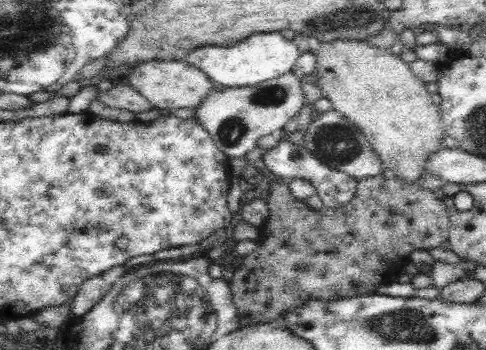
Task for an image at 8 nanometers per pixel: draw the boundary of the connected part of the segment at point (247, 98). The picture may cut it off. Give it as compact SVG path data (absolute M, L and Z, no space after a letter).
M294 74L264 81L253 87L214 89L194 108L193 119L204 127L216 147L226 156L244 157L262 135L279 132L285 123L296 118L303 107L301 79Z

